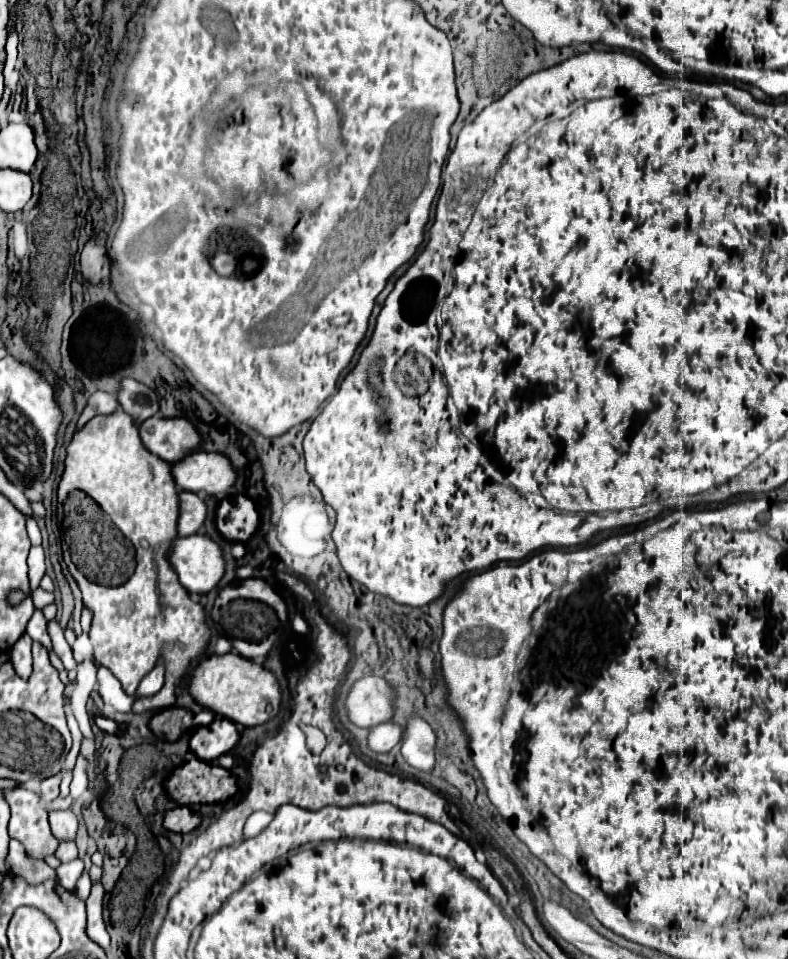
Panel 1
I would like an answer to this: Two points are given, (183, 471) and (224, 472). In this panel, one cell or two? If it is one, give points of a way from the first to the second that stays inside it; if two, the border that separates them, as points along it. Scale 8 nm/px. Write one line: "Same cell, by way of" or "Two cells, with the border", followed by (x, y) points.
Same cell, by way of (217, 466)

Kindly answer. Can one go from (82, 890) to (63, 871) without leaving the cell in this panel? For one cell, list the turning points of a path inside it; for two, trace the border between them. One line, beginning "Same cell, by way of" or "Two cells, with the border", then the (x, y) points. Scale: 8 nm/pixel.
Two cells, with the border (74, 889), (77, 886), (78, 880), (80, 880), (82, 874), (84, 873), (86, 862)

